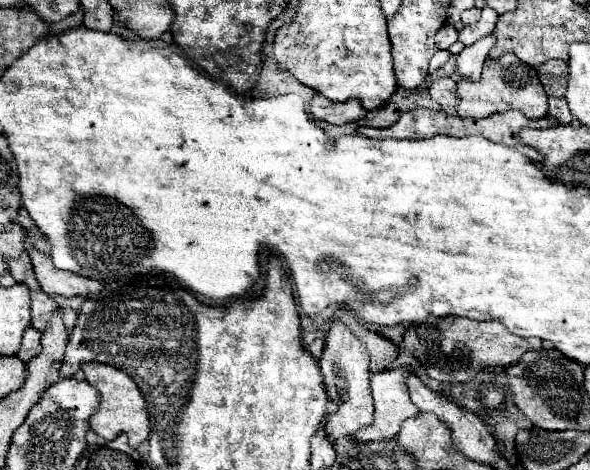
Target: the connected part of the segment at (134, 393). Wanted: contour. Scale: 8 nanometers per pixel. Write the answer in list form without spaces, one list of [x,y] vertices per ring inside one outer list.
[[[85,363],[85,365],[81,365],[81,371],[83,371],[85,379],[101,393],[101,405],[89,419],[91,429],[97,435],[101,435],[103,439],[115,439],[119,433],[127,433],[129,445],[135,449],[143,441],[147,441],[149,439],[149,413],[147,413],[143,393],[135,385],[135,381],[127,373],[123,373],[111,365],[105,365],[105,363]]]

